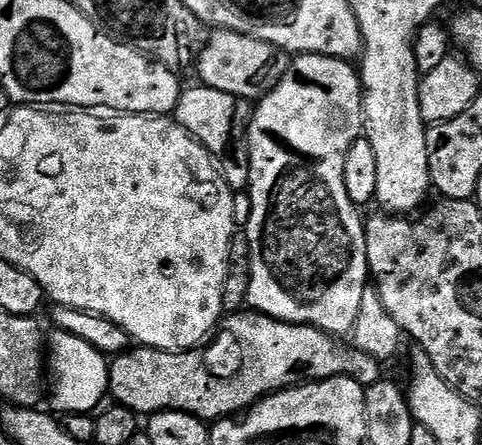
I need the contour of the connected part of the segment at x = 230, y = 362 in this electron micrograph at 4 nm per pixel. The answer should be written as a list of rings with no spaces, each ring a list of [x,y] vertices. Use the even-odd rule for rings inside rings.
[[[254,310],[242,311],[236,316],[228,315],[218,325],[213,339],[202,350],[162,352],[156,348],[135,346],[118,353],[109,364],[109,392],[112,397],[115,395],[114,403],[131,408],[136,414],[188,412],[190,416],[198,416],[204,422],[214,422],[234,417],[272,392],[294,388],[296,384],[347,376],[366,386],[381,379],[380,361],[354,346],[346,344],[346,348],[343,342],[329,332],[322,332],[320,328],[308,324],[287,324],[284,320],[274,320]]]

